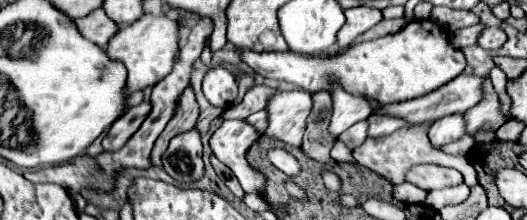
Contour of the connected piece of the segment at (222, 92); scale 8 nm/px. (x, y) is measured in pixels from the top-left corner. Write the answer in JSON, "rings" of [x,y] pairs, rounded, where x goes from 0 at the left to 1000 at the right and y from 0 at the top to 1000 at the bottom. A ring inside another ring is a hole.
{"rings":[[[414,300],[414,309],[398,309],[391,327],[387,373],[383,373],[383,418],[387,418],[387,436],[395,445],[395,464],[402,482],[433,491],[448,455],[452,382],[429,309]]]}

